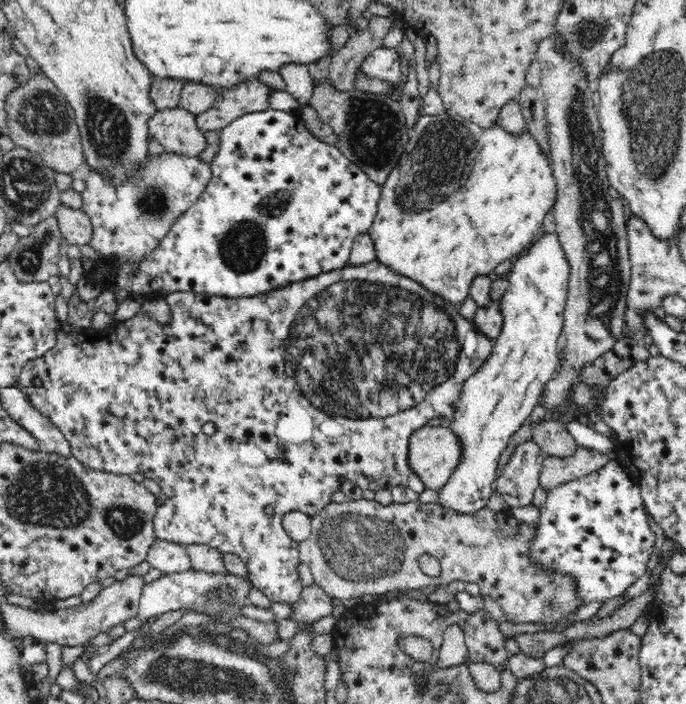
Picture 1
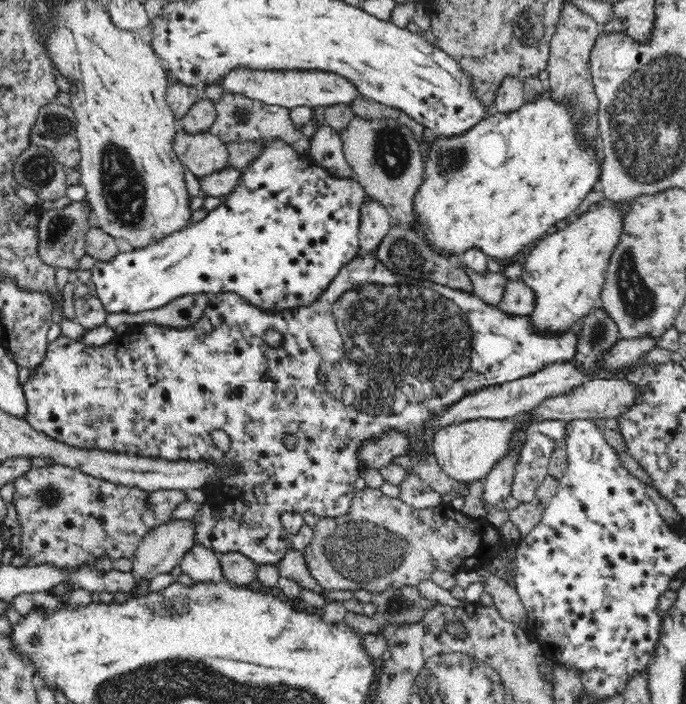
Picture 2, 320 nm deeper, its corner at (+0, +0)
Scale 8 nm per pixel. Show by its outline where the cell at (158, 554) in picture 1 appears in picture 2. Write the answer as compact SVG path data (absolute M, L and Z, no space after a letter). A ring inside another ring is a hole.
M198 544L180 562L182 572L198 582L220 582L224 578L221 565L216 550Z

